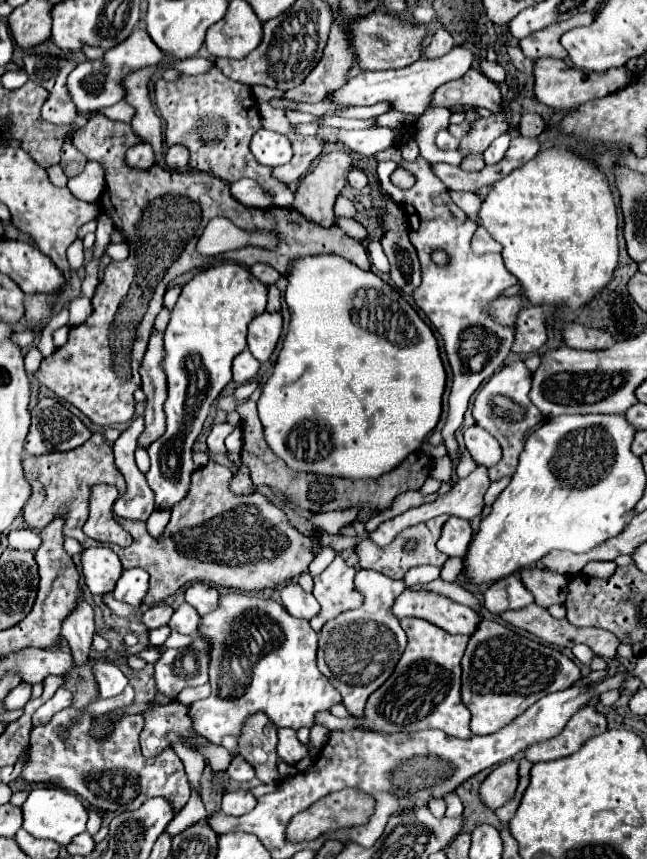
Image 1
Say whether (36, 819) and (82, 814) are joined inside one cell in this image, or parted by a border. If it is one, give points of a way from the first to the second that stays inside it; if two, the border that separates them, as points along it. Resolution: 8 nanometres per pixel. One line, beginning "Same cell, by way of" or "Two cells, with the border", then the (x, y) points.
Same cell, by way of (40, 812)

